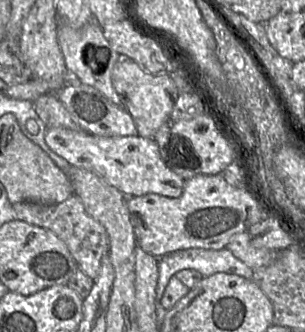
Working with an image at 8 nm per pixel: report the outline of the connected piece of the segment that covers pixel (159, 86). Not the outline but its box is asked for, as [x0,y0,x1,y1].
[111,57,179,138]

